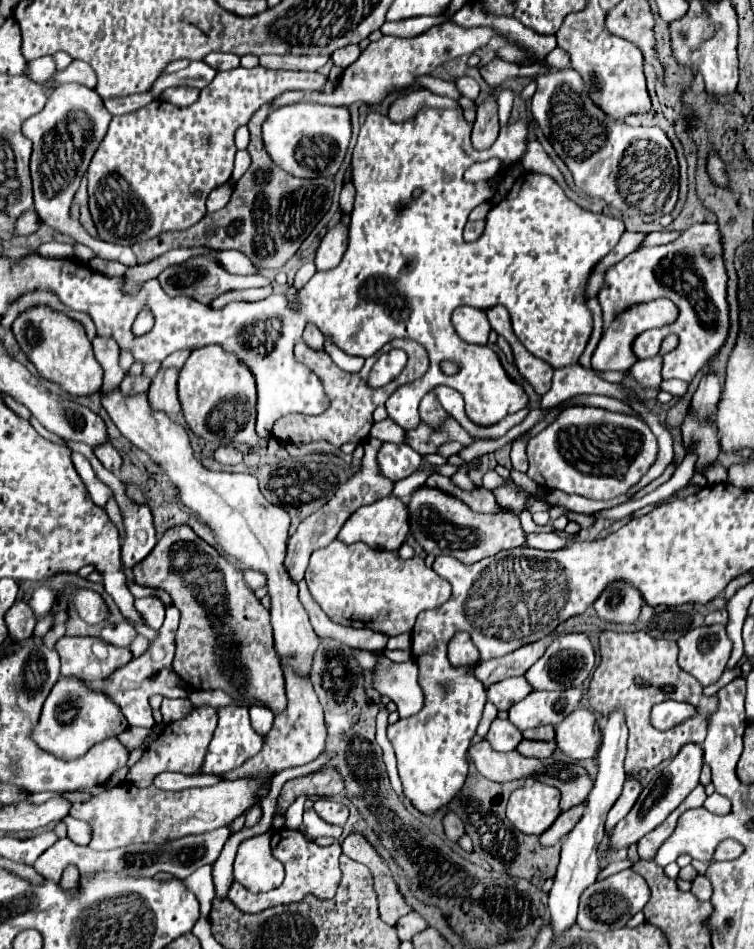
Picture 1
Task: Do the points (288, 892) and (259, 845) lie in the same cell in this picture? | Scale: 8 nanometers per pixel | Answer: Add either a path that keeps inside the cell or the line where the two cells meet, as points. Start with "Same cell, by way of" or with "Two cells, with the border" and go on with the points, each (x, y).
Two cells, with the border (256, 893), (266, 893), (270, 892), (270, 890), (275, 890), (278, 886), (282, 885), (285, 878), (283, 862), (276, 858), (272, 852), (272, 835)

